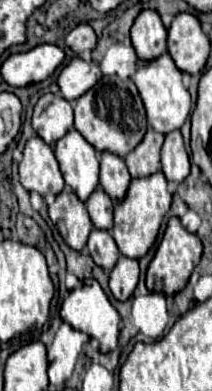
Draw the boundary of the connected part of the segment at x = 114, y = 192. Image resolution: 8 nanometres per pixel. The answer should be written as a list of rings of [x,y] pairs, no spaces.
[[[103,153],[99,185],[103,187],[103,191],[107,191],[107,195],[111,195],[113,203],[119,203],[125,199],[129,181],[131,181],[131,177],[129,177],[129,171],[127,171],[123,159],[113,153]]]

